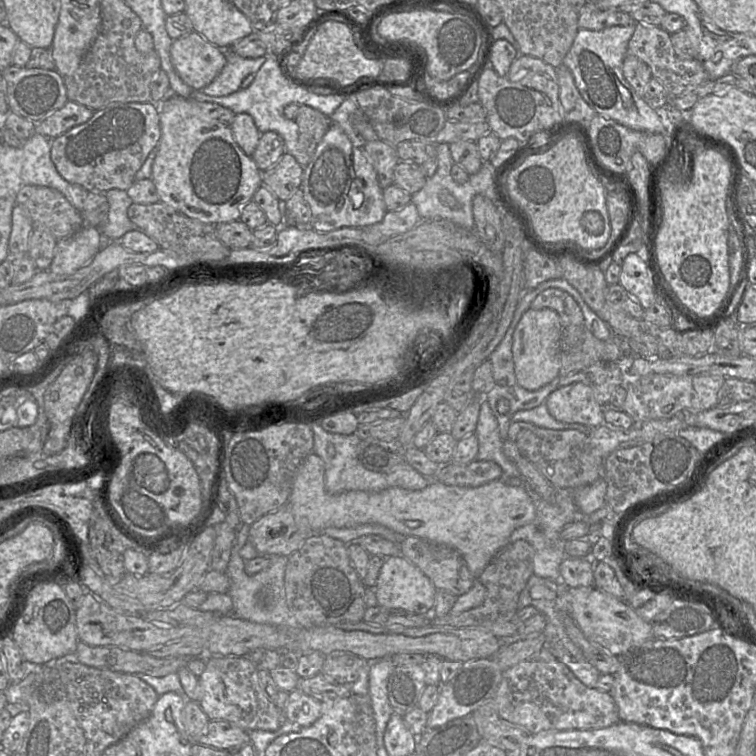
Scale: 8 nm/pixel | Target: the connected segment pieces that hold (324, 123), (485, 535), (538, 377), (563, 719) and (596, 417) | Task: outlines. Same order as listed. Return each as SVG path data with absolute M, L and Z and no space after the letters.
M300 103L287 105L284 109L284 115L286 118L294 120L299 126L300 146L294 158L305 168L317 145L332 125L331 118L319 110Z
M311 453L299 465L293 478L287 505L299 526L305 526L309 534L321 534L330 527L349 528L362 524L379 524L398 534L416 536L426 541L456 549L464 558L469 570L478 579L494 556L504 548L517 528L533 522L536 506L523 486L505 483L504 479L491 481L478 487L451 486L431 479L421 490L391 487L377 492L359 490L329 494L325 490L325 465L316 454Z
M529 308L518 322L512 336L512 355L517 384L528 391L536 391L560 374L561 323L556 311Z
M542 648L502 673L495 696L472 713L482 742L516 753L531 734L549 730L597 730L620 721L612 695L585 686L570 669Z
M572 383L553 391L545 405L550 415L562 423L578 423L596 428L604 423L604 408L597 402L590 385Z

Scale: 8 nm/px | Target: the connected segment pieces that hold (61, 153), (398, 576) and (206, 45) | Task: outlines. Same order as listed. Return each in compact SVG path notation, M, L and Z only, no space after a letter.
M114 102L94 111L85 123L51 139L51 160L65 180L89 192L126 191L160 136L158 104Z
M401 554L385 558L373 591L378 605L388 609L402 609L412 614L430 614L435 604L436 588L433 583Z
M192 31L173 40L170 60L179 78L198 91L209 85L220 73L226 64L226 52Z

